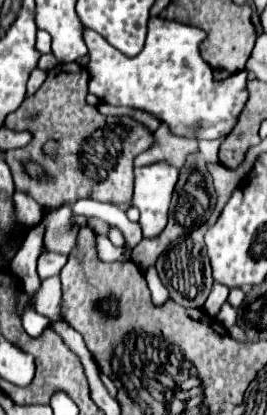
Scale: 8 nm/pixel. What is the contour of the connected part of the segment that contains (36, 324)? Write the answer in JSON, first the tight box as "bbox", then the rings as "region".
{"bbox":[21,308,49,336],"region":[[[25,308],[21,320],[23,320],[23,328],[27,330],[29,336],[39,336],[45,330],[45,326],[49,326],[49,320],[45,316],[37,314],[35,308]]]}

